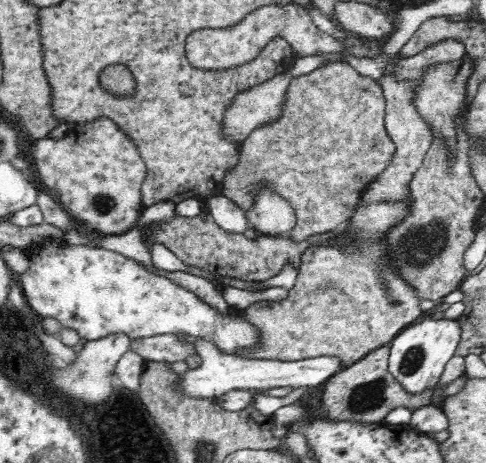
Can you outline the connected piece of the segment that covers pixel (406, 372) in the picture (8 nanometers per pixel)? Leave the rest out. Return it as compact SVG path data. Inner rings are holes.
M414 322L404 329L394 341L389 345L390 373L408 390L410 393L420 393L430 388L435 388L442 375L444 369L448 365L448 361L457 355L458 349L446 349L440 345L446 345L446 341L450 341L452 335L430 335L426 333L426 323Z

